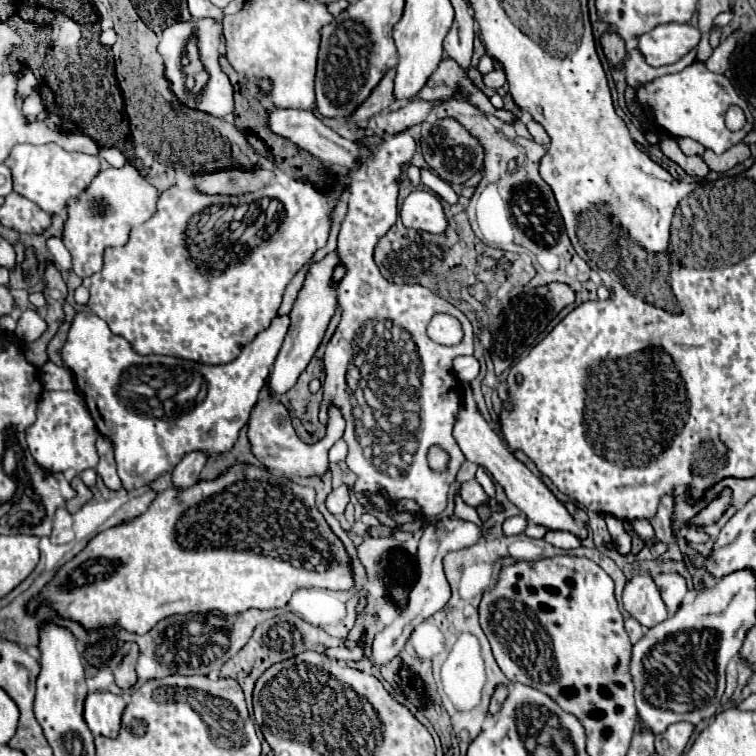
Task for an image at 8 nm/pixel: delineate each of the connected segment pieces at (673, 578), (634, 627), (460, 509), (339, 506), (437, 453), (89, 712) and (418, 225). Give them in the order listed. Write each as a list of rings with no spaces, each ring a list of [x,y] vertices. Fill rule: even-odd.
[[[661,573],[661,575],[655,577],[655,585],[657,585],[667,609],[669,609],[669,615],[677,613],[677,609],[681,607],[683,597],[687,593],[685,579],[681,575],[675,575],[675,573],[671,573],[671,575]]]
[[[629,617],[629,619],[625,619],[625,631],[629,633],[629,639],[631,639],[631,643],[637,643],[641,637],[643,637],[643,627],[633,619],[633,617]]]
[[[458,491],[454,497],[454,515],[459,517],[459,519],[473,522],[475,525],[481,525],[481,519],[479,519],[479,515],[477,515],[476,509],[469,507],[463,501],[460,501],[460,498],[460,493]]]
[[[341,485],[339,489],[333,489],[327,497],[327,509],[333,515],[341,515],[345,511],[347,503],[349,503],[349,489],[345,485]]]
[[[433,447],[433,449],[429,451],[429,465],[431,465],[435,471],[443,471],[443,469],[447,467],[447,459],[449,459],[449,455],[447,455],[445,451],[437,449],[437,447]]]
[[[109,691],[89,693],[85,699],[83,717],[95,735],[117,737],[123,709],[125,709],[125,701],[121,695],[115,695]]]
[[[413,191],[401,205],[403,225],[427,233],[443,233],[447,219],[441,207],[441,201],[429,191]]]

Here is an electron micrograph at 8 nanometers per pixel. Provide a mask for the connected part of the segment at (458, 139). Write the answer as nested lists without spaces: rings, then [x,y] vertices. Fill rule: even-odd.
[[[445,117],[433,123],[421,123],[421,139],[419,139],[423,157],[427,165],[447,183],[465,183],[471,175],[481,171],[483,167],[483,149],[475,137],[471,137],[455,119]]]

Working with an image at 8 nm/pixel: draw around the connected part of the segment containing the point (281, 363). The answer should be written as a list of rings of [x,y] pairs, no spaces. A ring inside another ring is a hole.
[[[331,253],[327,255],[323,261],[311,265],[309,269],[309,275],[293,303],[293,309],[291,309],[291,327],[289,327],[289,333],[283,341],[283,347],[277,355],[277,361],[269,373],[269,391],[273,397],[277,395],[283,395],[287,393],[299,379],[299,375],[303,373],[303,369],[307,367],[307,363],[311,361],[313,353],[317,351],[323,335],[325,335],[325,329],[335,313],[335,301],[337,301],[337,287],[329,287],[329,281],[331,281],[331,273],[333,273],[333,267],[339,263],[339,255],[337,253]]]

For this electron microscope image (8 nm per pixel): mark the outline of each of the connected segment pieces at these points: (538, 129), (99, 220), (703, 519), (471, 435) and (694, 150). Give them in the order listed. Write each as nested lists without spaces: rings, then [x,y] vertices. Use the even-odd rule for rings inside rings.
[[[529,119],[529,121],[527,121],[527,129],[529,129],[529,133],[533,135],[533,139],[535,139],[539,145],[543,145],[543,147],[549,145],[549,135],[545,133],[545,129],[543,129],[537,121]]]
[[[125,161],[125,165],[119,167],[119,169],[117,167],[107,167],[107,169],[99,171],[99,175],[91,181],[91,185],[73,201],[75,202],[67,203],[67,219],[63,223],[63,243],[73,257],[75,275],[85,279],[85,277],[91,277],[93,273],[101,271],[105,249],[125,245],[125,241],[129,241],[129,231],[135,225],[141,225],[141,223],[149,221],[149,217],[153,217],[153,213],[157,211],[159,191],[135,169],[135,165],[131,161]],[[97,204],[104,207],[105,211],[103,213],[96,209],[95,205]]]
[[[725,489],[725,493],[721,495],[721,499],[717,499],[717,501],[713,501],[707,509],[703,509],[691,523],[693,525],[711,525],[711,523],[715,523],[717,519],[719,519],[719,515],[729,507],[729,501],[731,501],[731,491],[729,489]]]
[[[465,385],[465,389],[463,389],[463,403],[461,403],[461,411],[459,411],[453,435],[455,435],[455,439],[457,439],[457,443],[459,443],[459,447],[463,451],[463,455],[467,457],[467,461],[473,461],[473,463],[485,467],[493,475],[493,479],[505,489],[509,501],[513,501],[527,515],[529,521],[533,521],[537,525],[543,525],[547,529],[571,531],[579,539],[583,539],[587,535],[585,527],[581,523],[577,523],[567,513],[567,509],[563,507],[563,503],[547,489],[547,485],[539,477],[535,477],[521,461],[517,461],[513,457],[513,453],[501,443],[499,435],[489,427],[489,423],[477,411],[477,403],[473,399],[473,393],[471,393],[469,385]]]
[[[673,137],[673,139],[677,141],[677,145],[681,147],[681,151],[685,155],[703,155],[705,153],[705,147],[701,143],[689,139],[689,137]]]

